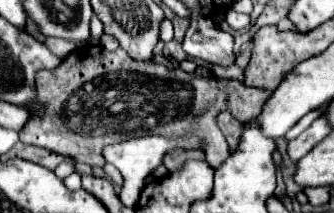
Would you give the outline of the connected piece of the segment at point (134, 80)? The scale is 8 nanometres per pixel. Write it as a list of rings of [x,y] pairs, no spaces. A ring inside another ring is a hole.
[[[85,45],[85,47],[77,49],[77,51],[73,51],[71,55],[67,55],[67,57],[61,61],[61,65],[59,65],[59,67],[55,67],[55,69],[51,69],[51,71],[39,71],[39,73],[37,73],[37,99],[39,99],[37,103],[39,103],[39,105],[43,105],[43,115],[41,115],[41,117],[35,117],[35,113],[31,113],[29,121],[27,121],[27,123],[25,123],[25,127],[19,131],[21,143],[27,143],[27,145],[37,145],[37,147],[49,149],[49,151],[53,151],[53,153],[59,153],[59,155],[63,155],[63,157],[71,157],[73,161],[79,161],[79,163],[87,163],[87,165],[93,165],[93,167],[103,167],[103,163],[105,163],[105,161],[103,161],[103,155],[101,155],[101,151],[103,151],[103,145],[111,145],[111,143],[119,143],[119,141],[125,141],[125,139],[131,139],[131,137],[139,137],[141,133],[145,133],[145,135],[165,135],[165,137],[173,137],[173,135],[179,135],[179,133],[193,131],[193,133],[203,133],[203,139],[205,139],[205,145],[207,145],[204,151],[206,161],[209,161],[209,165],[211,165],[213,169],[217,169],[217,167],[219,167],[219,165],[221,165],[221,163],[223,163],[223,161],[225,161],[225,159],[227,159],[231,153],[224,135],[217,126],[217,113],[219,113],[219,111],[231,111],[231,113],[233,113],[237,119],[241,119],[241,121],[251,121],[251,117],[257,117],[257,115],[261,113],[261,109],[263,109],[265,101],[267,101],[267,99],[271,97],[271,93],[273,93],[273,91],[269,91],[269,89],[255,89],[255,87],[247,87],[245,83],[241,83],[241,81],[235,81],[235,79],[217,79],[213,73],[209,73],[209,71],[207,71],[207,69],[203,69],[203,67],[197,67],[197,71],[193,71],[193,73],[185,73],[185,71],[181,71],[181,69],[165,69],[163,65],[159,65],[159,67],[157,67],[157,65],[149,65],[149,69],[145,69],[145,67],[143,67],[143,69],[137,69],[137,63],[135,63],[135,65],[133,65],[133,63],[135,63],[135,61],[131,61],[131,57],[127,57],[127,53],[123,53],[123,49],[117,49],[117,51],[107,51],[107,49],[99,47],[99,45]],[[119,109],[123,109],[123,111],[129,111],[129,113],[127,113],[127,117],[115,117],[115,113],[119,113]]]

